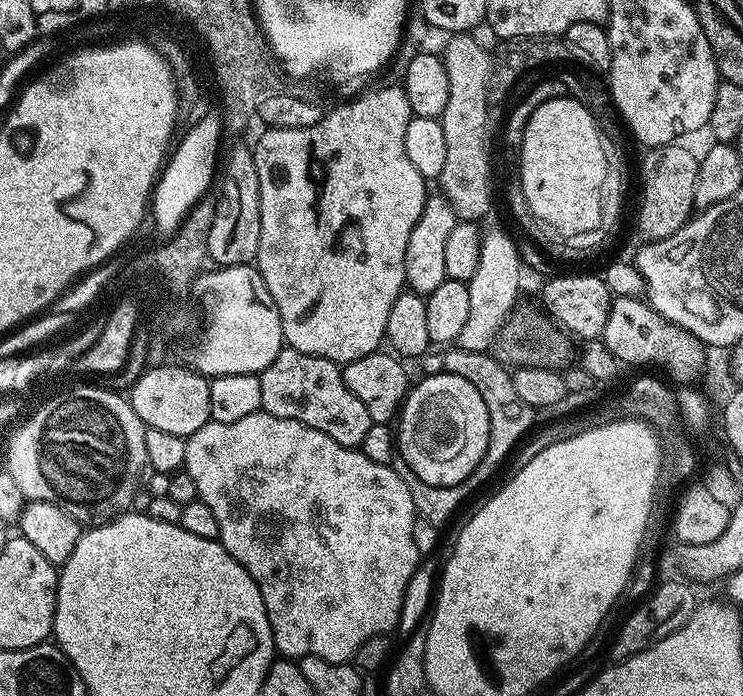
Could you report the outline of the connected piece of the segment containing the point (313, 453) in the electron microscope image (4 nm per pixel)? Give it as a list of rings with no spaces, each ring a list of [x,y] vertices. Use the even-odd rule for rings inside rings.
[[[263,410],[246,414],[246,418],[238,418],[238,422],[218,422],[211,419],[206,426],[202,426],[202,430],[187,437],[187,442],[183,471],[188,472],[190,478],[194,478],[197,497],[206,502],[206,506],[210,506],[210,511],[214,513],[214,519],[218,522],[220,545],[248,571],[250,578],[254,578],[262,594],[266,614],[270,618],[270,630],[276,643],[276,652],[281,657],[317,656],[326,662],[346,664],[355,657],[359,647],[369,637],[391,633],[397,627],[407,583],[410,582],[416,568],[420,567],[422,555],[418,547],[414,546],[411,534],[412,523],[418,517],[414,501],[406,482],[394,472],[391,464],[370,462],[370,458],[366,458],[366,454],[360,448],[347,448],[334,442],[330,434],[314,430],[314,426],[306,426],[290,418],[278,418]]]

